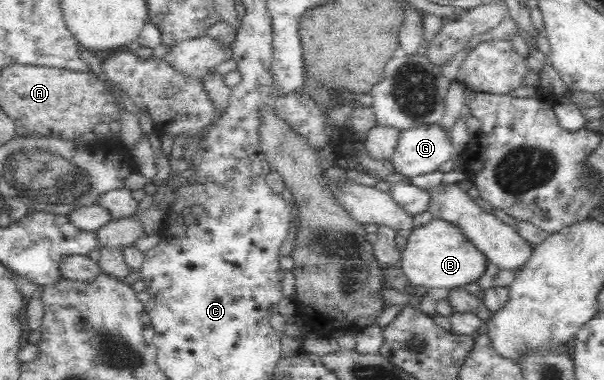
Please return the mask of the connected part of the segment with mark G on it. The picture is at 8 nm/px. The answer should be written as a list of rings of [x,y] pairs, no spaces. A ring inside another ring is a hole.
[[[424,124],[399,131],[397,145],[389,161],[394,169],[394,178],[410,179],[438,170],[438,166],[448,159],[454,159],[454,150],[446,131],[439,124]]]

